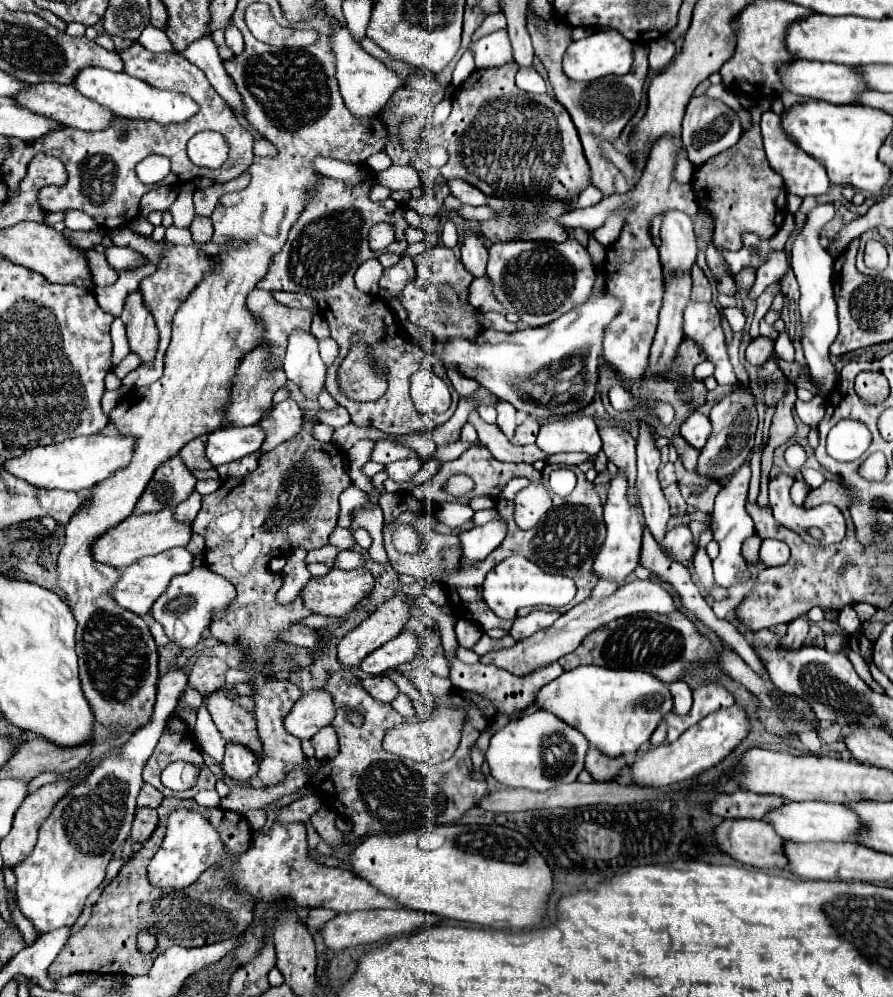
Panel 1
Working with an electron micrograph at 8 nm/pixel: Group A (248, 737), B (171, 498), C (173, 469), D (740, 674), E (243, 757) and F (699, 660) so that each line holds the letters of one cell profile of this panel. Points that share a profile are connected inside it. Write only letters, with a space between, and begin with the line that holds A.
A
B C
D F
E

